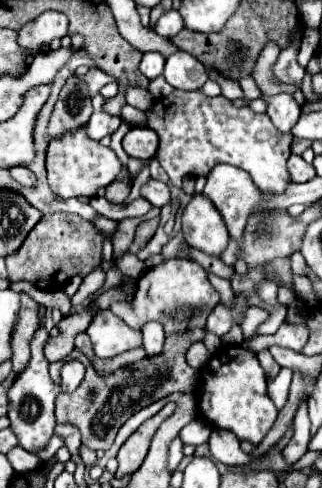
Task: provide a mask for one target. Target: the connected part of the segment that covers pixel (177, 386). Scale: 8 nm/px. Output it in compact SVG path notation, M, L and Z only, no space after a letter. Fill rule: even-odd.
M188 329L184 333L176 333L166 337L166 345L162 355L156 357L146 357L138 363L132 363L128 367L118 369L114 375L110 377L100 377L90 361L80 355L78 350L74 349L68 359L78 359L84 367L86 367L86 375L84 381L78 385L78 389L74 393L60 393L56 397L56 421L58 423L70 423L74 427L80 429L82 433L82 445L90 447L90 449L110 449L110 445L114 443L114 437L118 433L118 429L140 409L144 409L146 405L174 393L174 391L182 391L182 393L192 393L198 385L198 371L194 371L192 367L186 365L186 351L192 343L202 341L206 335L204 329ZM94 391L94 397L88 399L88 395Z

